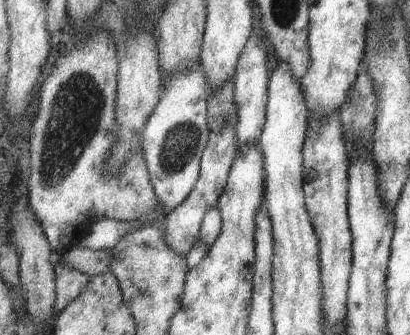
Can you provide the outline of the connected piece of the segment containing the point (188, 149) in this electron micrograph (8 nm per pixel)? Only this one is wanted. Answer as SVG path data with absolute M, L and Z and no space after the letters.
M200 60L196 66L187 66L182 72L168 77L165 96L150 116L144 133L143 152L157 194L158 207L134 221L117 222L105 218L93 223L88 231L78 237L78 246L96 251L114 250L127 234L157 221L166 221L166 217L190 197L201 176L203 153L209 144L209 100L212 91L213 87L209 84Z

